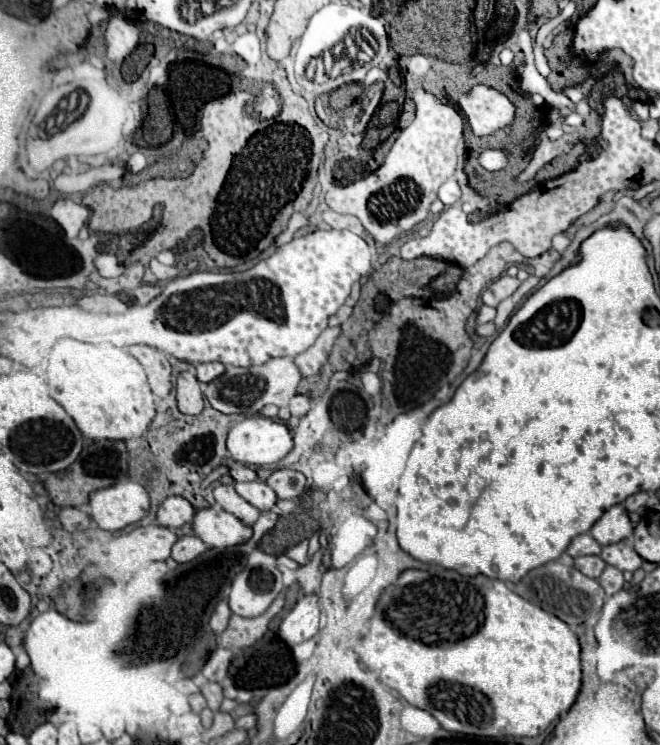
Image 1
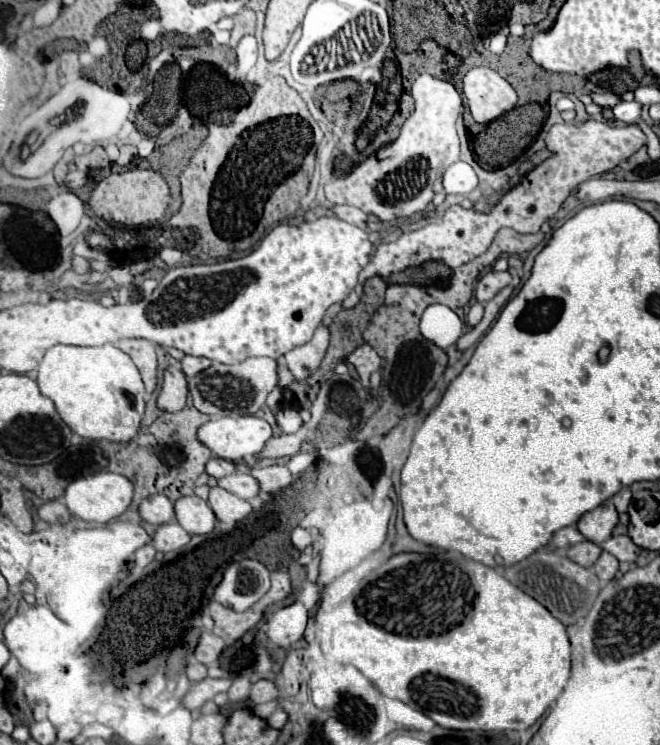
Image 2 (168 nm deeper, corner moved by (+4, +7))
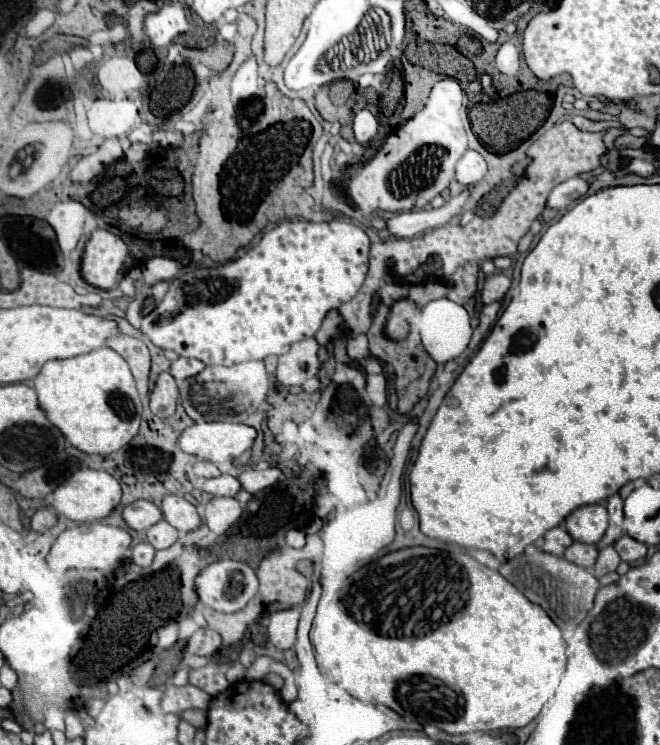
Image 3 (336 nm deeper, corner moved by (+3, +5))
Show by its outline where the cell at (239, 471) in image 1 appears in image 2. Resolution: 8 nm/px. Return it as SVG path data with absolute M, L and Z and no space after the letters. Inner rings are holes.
M212 458L208 464L206 464L206 472L214 478L222 478L222 476L228 476L228 474L234 474L236 472L236 466L234 462L230 460L224 460L224 458Z

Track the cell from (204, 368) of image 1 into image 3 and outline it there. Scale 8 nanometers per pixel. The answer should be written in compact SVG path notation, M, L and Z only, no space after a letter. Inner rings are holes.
M177 358L175 362L171 362L171 376L175 380L183 380L183 378L191 378L195 374L199 374L201 370L205 368L205 364L201 360L195 360L195 358Z

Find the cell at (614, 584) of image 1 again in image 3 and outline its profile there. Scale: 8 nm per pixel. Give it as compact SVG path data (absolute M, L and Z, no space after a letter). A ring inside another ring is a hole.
M607 546L607 548L603 548L603 550L599 552L599 558L597 558L595 566L593 566L593 574L595 574L597 578L601 578L601 576L605 576L607 572L613 572L613 570L619 566L619 562L621 562L621 558L619 558L619 554L615 552L615 548L613 548L613 546Z

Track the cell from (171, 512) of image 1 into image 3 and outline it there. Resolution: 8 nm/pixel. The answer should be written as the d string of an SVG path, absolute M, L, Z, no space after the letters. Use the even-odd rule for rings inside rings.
M137 500L129 506L125 506L125 510L123 510L123 520L127 522L127 526L131 530L137 530L137 532L147 530L149 526L157 524L161 518L163 518L161 508L149 500Z

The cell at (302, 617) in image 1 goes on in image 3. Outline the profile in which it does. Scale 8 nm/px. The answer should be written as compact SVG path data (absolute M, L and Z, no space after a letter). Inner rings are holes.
M299 608L275 612L267 628L271 644L279 650L293 648L295 636L297 636L297 622L299 622Z

